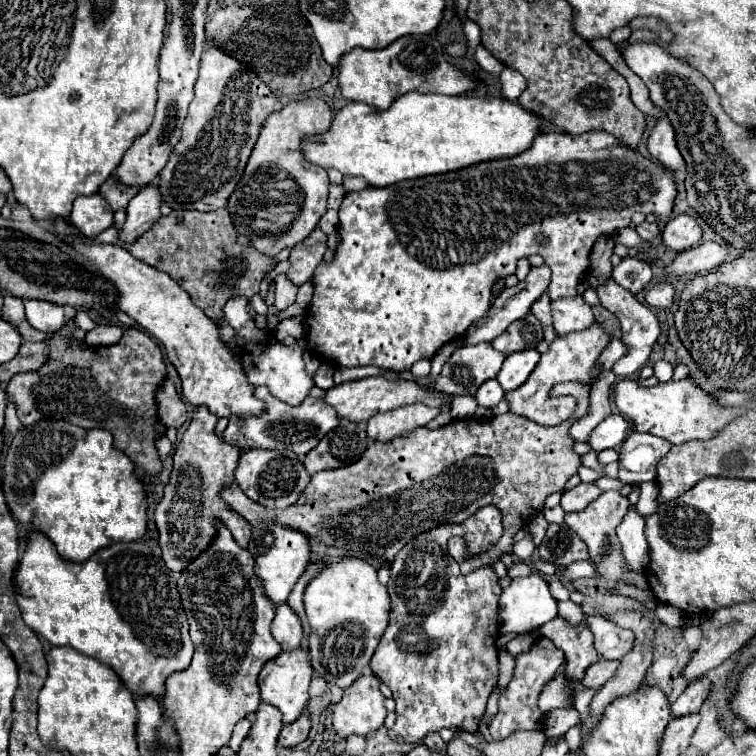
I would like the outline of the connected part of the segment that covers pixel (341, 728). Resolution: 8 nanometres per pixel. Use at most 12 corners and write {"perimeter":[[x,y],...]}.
{"perimeter":[[360,675],[332,707],[334,729],[370,735],[386,719],[380,679]]}

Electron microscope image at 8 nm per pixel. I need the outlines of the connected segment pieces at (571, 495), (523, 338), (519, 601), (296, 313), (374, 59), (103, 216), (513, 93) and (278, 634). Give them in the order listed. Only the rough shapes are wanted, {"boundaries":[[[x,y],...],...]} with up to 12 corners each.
{"boundaries":[[[580,483],[562,493],[566,513],[582,511],[600,497],[594,483]],[[528,313],[492,345],[502,353],[536,349],[542,323]],[[540,573],[500,595],[500,633],[530,633],[558,615]],[[312,281],[300,285],[294,305],[278,311],[278,319],[302,317],[312,303]],[[432,35],[340,59],[348,101],[386,111],[410,91],[474,87]],[[98,193],[76,199],[70,221],[86,237],[114,225]],[[510,67],[500,73],[502,97],[516,101],[526,79]],[[288,603],[276,605],[272,635],[290,651],[300,645],[302,623]]]}

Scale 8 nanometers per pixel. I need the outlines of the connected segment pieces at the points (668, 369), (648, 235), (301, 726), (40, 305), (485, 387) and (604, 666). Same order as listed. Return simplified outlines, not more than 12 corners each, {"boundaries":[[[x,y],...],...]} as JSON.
{"boundaries":[[[658,361],[654,365],[654,375],[660,381],[672,379],[672,365]],[[640,223],[636,233],[644,243],[652,243],[660,229],[656,223]],[[302,715],[282,727],[278,747],[296,747],[308,737],[310,719]],[[26,301],[34,329],[54,333],[66,323],[64,309],[48,301]],[[488,379],[476,391],[482,407],[502,401],[504,389],[496,379]],[[606,659],[586,669],[580,685],[598,689],[614,675],[618,661]]]}

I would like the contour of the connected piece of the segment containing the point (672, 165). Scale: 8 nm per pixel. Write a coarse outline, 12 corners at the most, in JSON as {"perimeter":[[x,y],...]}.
{"perimeter":[[666,117],[656,121],[648,151],[672,173],[684,165]]}

